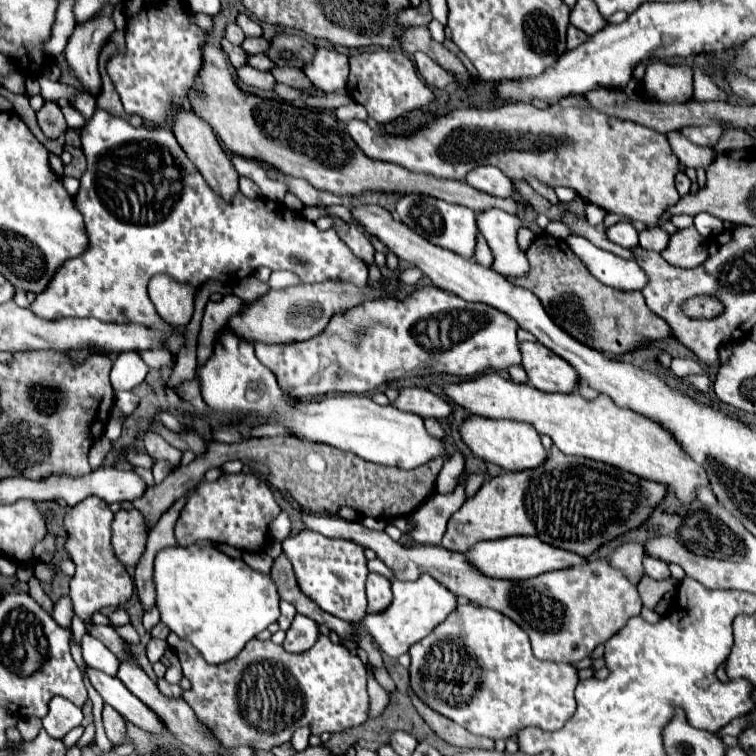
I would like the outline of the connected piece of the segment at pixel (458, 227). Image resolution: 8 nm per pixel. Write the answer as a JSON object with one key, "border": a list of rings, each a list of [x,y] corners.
{"border":[[[423,194],[399,196],[395,210],[397,210],[397,216],[403,224],[407,224],[413,232],[419,232],[419,236],[429,240],[431,244],[447,248],[447,250],[463,256],[463,258],[473,256],[475,236],[477,236],[477,224],[475,224],[475,212],[473,210],[469,210],[465,206],[437,200],[433,196],[423,196]]]}

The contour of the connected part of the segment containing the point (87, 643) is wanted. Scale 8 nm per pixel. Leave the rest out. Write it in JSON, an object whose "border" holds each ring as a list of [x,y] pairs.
{"border":[[[85,634],[81,638],[81,648],[83,648],[83,660],[87,662],[87,666],[91,666],[95,670],[103,670],[109,676],[117,674],[119,660],[115,658],[113,652],[107,650],[107,646],[103,646],[103,642]]]}

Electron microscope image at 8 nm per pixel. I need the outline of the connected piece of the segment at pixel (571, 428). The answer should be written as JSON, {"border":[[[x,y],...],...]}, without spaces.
{"border":[[[483,372],[459,384],[443,382],[441,388],[447,398],[471,414],[529,422],[539,434],[547,434],[563,454],[599,460],[627,472],[635,472],[647,480],[667,484],[681,502],[695,500],[695,490],[699,486],[707,486],[707,474],[703,468],[699,468],[691,456],[679,452],[679,444],[667,436],[667,430],[637,412],[615,406],[607,394],[599,394],[595,400],[585,400],[577,392],[549,394],[533,388],[531,384],[507,380],[499,372]]]}

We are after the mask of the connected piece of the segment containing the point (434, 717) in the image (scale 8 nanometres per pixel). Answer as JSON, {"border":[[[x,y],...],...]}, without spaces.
{"border":[[[413,690],[407,692],[413,706],[417,708],[417,712],[423,716],[423,720],[431,726],[431,730],[441,736],[445,742],[459,746],[459,748],[483,748],[483,750],[491,750],[493,748],[493,740],[485,738],[485,736],[471,736],[471,732],[467,732],[465,728],[459,728],[459,724],[455,724],[453,720],[447,720],[445,716],[439,716],[439,712],[431,710],[429,706],[425,706]]]}

